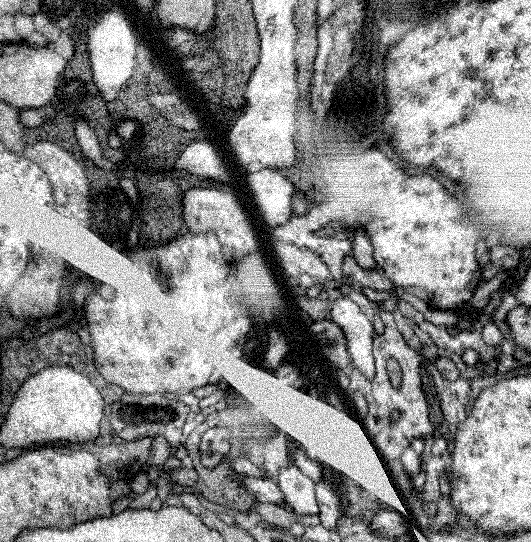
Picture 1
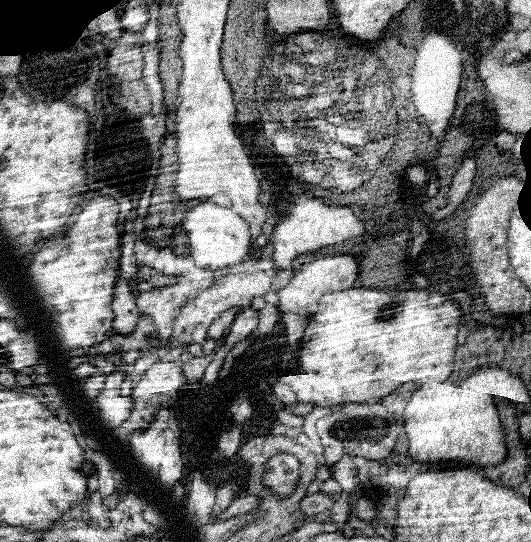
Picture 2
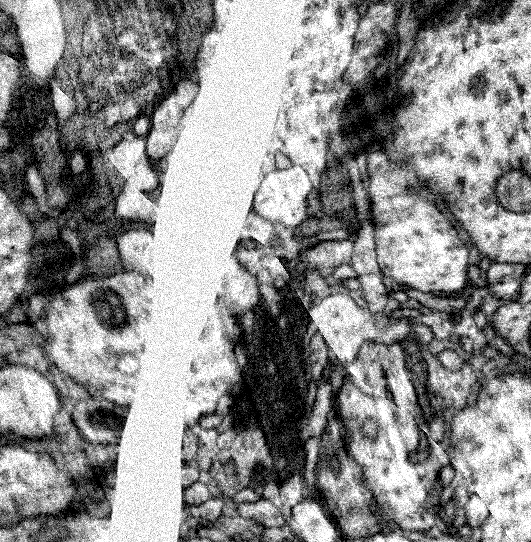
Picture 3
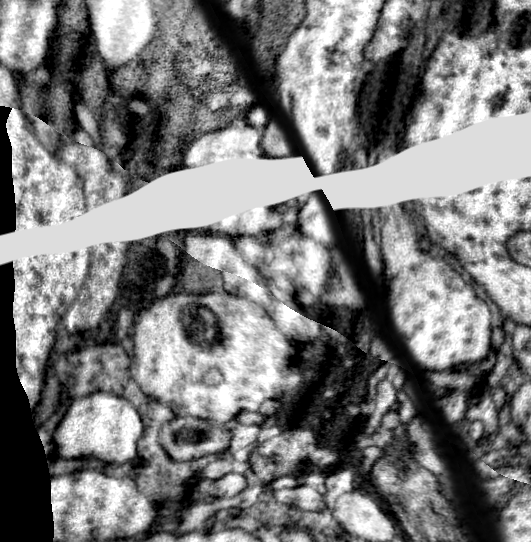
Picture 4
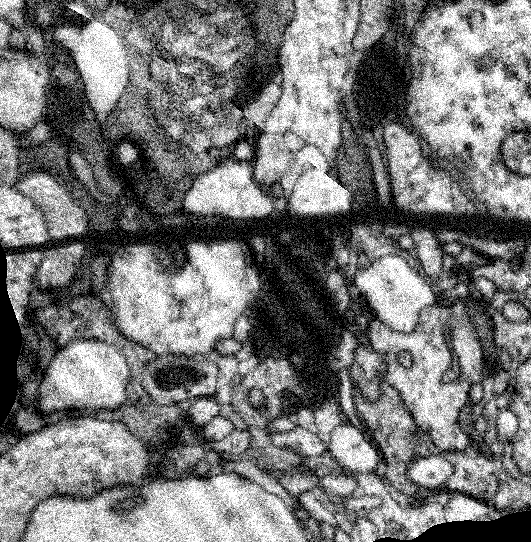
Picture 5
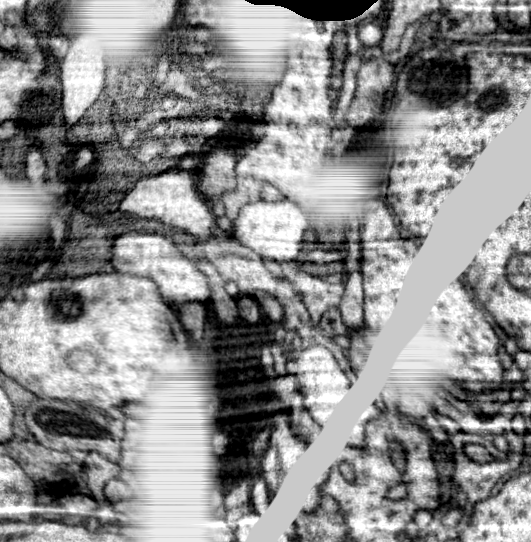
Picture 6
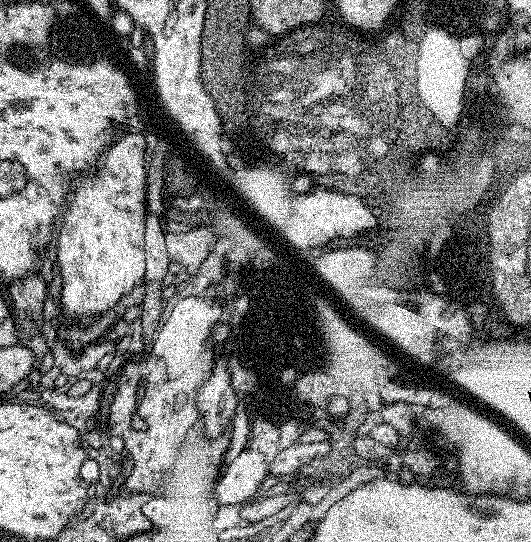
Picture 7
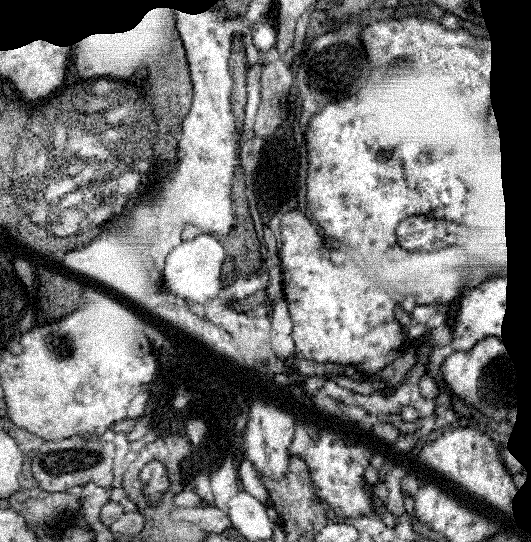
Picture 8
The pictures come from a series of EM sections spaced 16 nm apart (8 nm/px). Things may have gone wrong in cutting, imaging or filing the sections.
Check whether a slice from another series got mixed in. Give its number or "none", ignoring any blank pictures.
none

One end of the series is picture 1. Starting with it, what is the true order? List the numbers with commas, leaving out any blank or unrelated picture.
1, 2, 8, 6, 7, 5, 3, 4

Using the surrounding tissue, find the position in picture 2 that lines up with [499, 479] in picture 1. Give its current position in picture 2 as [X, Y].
[35, 471]

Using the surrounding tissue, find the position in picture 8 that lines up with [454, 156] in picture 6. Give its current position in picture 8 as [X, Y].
[379, 149]

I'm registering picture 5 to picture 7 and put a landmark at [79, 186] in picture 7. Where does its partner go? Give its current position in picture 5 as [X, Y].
[452, 175]

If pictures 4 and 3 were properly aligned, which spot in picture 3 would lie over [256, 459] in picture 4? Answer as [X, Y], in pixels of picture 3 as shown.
[218, 468]

